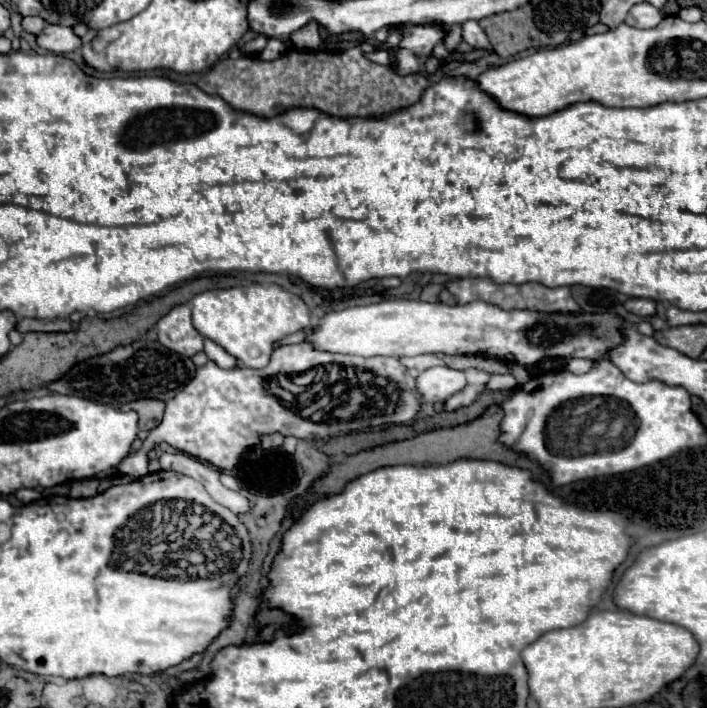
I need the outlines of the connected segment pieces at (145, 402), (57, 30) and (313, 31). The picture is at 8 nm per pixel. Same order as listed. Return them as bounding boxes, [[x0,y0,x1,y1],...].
[[120,399,164,431],[38,25,82,53],[290,21,320,51]]

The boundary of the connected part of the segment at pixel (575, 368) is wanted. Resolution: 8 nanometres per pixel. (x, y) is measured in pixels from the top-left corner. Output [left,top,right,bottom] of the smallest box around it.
[564,359,594,374]

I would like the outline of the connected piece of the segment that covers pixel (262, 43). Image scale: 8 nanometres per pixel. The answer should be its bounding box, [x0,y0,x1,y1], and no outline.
[240,35,268,55]

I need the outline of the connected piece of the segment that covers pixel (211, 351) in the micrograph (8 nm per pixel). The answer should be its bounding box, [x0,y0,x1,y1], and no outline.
[204,339,236,369]

